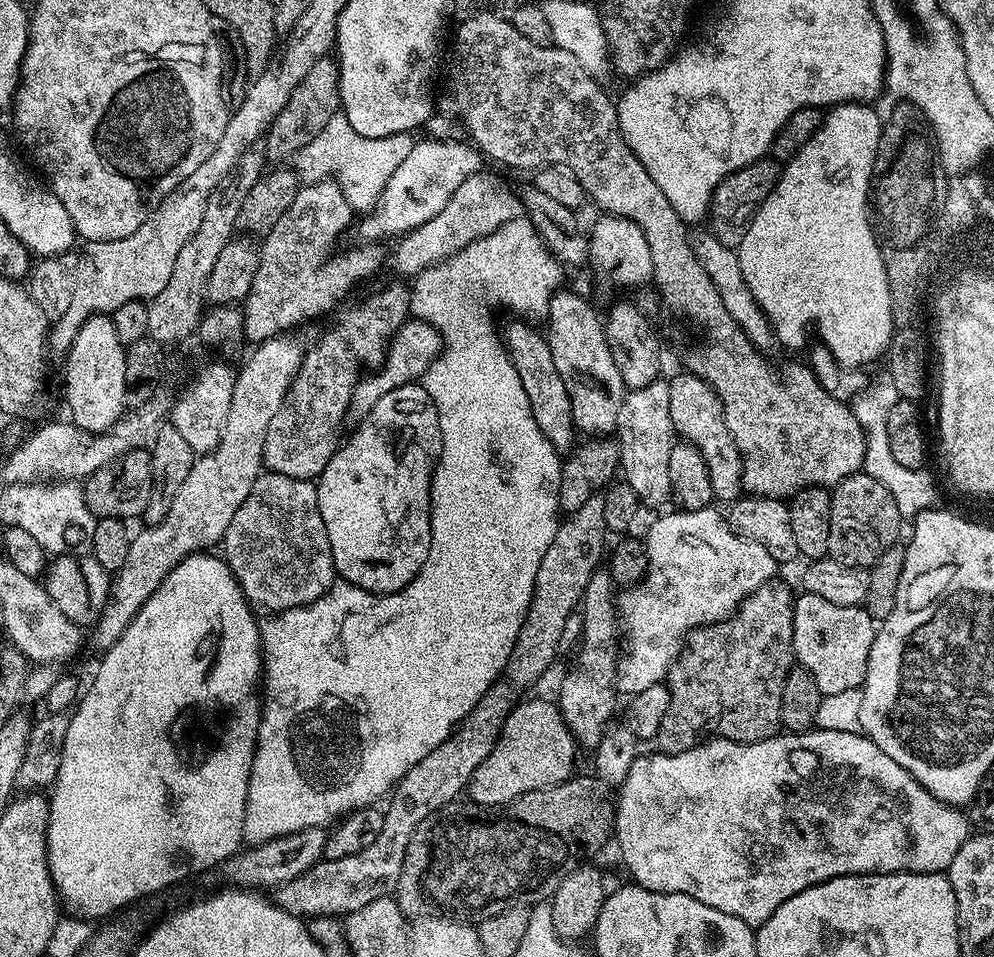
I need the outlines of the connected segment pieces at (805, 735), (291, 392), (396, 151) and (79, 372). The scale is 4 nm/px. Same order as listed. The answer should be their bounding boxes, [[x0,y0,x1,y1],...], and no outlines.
[[614,728,970,926],[262,282,412,481],[294,114,413,202],[64,315,130,432]]

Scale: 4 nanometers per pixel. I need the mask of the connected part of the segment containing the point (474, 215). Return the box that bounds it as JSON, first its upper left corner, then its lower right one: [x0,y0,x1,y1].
[392,170,525,278]

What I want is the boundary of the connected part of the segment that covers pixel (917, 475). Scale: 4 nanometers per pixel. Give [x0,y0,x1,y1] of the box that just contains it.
[851,378,936,522]

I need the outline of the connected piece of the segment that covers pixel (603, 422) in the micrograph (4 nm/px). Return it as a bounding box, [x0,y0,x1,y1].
[546,290,626,438]

